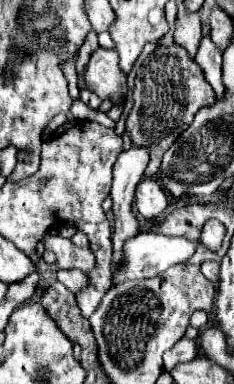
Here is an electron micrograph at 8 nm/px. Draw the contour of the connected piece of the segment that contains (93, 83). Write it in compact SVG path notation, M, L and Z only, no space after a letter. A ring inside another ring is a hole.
M98 48L86 66L84 72L86 84L102 100L112 100L114 106L124 106L128 100L128 82L126 74L118 66L118 56L114 50Z

